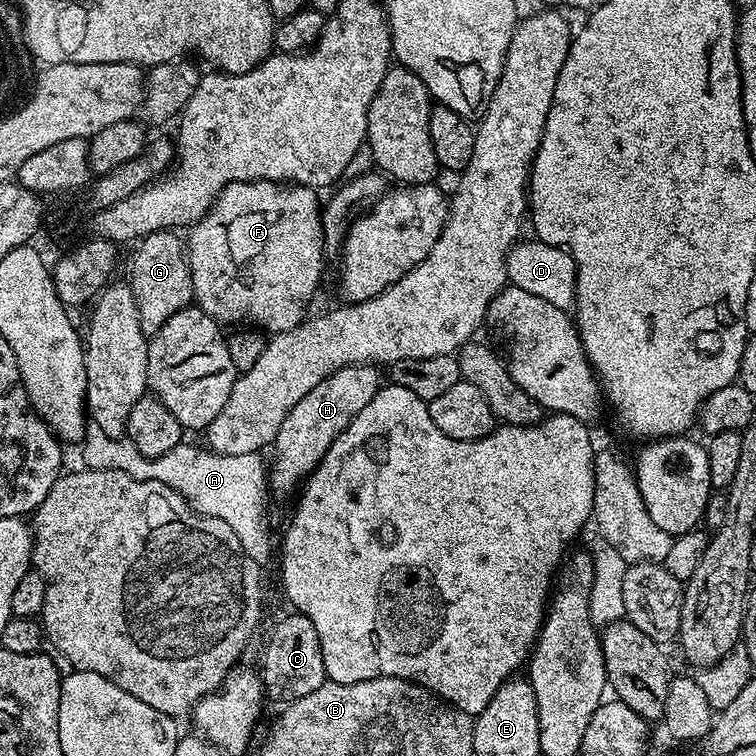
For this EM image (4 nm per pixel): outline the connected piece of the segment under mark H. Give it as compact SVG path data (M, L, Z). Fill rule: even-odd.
M371 364L346 366L342 370L330 374L322 382L318 382L318 386L314 386L314 390L310 390L310 394L306 394L306 398L302 398L302 402L298 402L298 406L294 406L294 410L290 410L290 414L286 414L286 422L282 422L274 441L276 453L273 454L272 460L270 456L268 482L275 495L276 492L280 496L286 495L287 492L295 493L298 485L307 480L309 474L324 461L324 455L330 450L334 438L338 438L338 434L342 434L342 430L346 430L346 426L350 426L352 419L366 407L366 402L370 402L370 398L374 398L374 394L382 387L380 372L379 367Z

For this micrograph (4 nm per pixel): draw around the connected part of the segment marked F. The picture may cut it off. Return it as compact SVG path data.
M278 180L227 184L208 213L186 232L192 295L200 309L225 325L245 320L245 325L268 334L285 332L302 323L306 318L304 307L311 302L324 272L322 200L316 196L317 189Z

